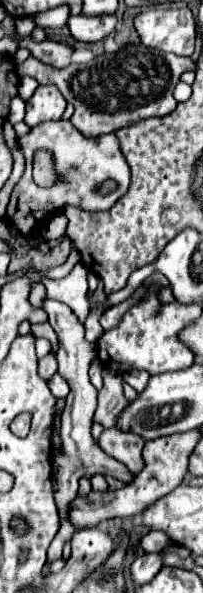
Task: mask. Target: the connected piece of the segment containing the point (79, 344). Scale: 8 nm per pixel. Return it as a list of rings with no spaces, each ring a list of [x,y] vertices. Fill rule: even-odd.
[[[46,300],[44,310],[48,314],[48,322],[52,324],[52,328],[56,330],[56,334],[60,338],[60,350],[56,354],[58,374],[62,378],[66,378],[66,382],[70,386],[70,394],[66,398],[66,408],[62,412],[62,442],[64,442],[64,448],[58,454],[58,458],[54,460],[54,500],[58,504],[60,518],[62,518],[62,526],[60,526],[56,538],[52,540],[50,548],[48,548],[48,562],[54,562],[54,560],[62,558],[64,544],[68,540],[72,540],[72,536],[74,536],[74,528],[72,528],[72,524],[68,524],[66,512],[68,512],[68,498],[76,496],[78,480],[82,476],[90,478],[94,474],[102,474],[102,476],[112,476],[112,478],[116,478],[124,484],[130,484],[130,480],[134,480],[134,474],[124,464],[120,464],[114,458],[110,458],[108,454],[104,454],[102,448],[98,446],[98,442],[92,438],[92,418],[94,418],[94,410],[98,406],[98,390],[88,380],[88,368],[90,368],[90,362],[96,356],[94,344],[86,342],[84,326],[80,324],[76,314],[66,304],[56,302],[56,300]]]

